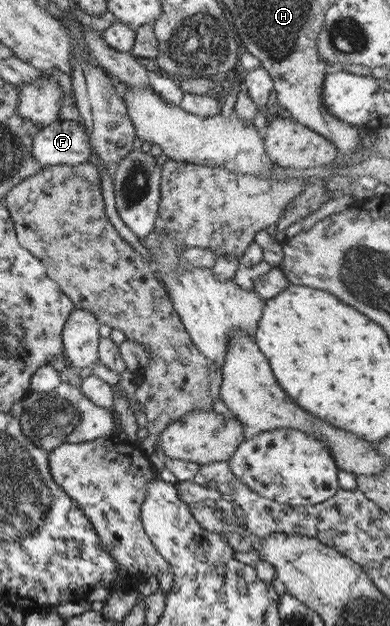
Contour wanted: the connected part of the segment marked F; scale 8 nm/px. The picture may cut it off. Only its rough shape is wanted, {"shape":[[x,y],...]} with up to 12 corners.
{"shape":[[57,119],[33,136],[43,166],[90,161],[80,123]]}

